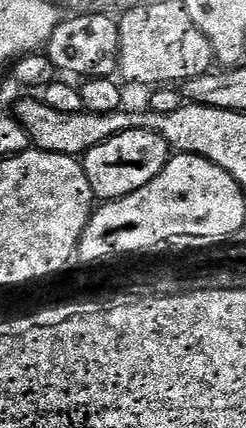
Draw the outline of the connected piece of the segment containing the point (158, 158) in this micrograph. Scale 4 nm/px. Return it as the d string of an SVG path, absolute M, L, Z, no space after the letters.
M131 128L84 153L82 163L93 197L97 201L107 202L142 190L142 186L149 184L167 166L169 159L168 143L157 132L149 128Z

